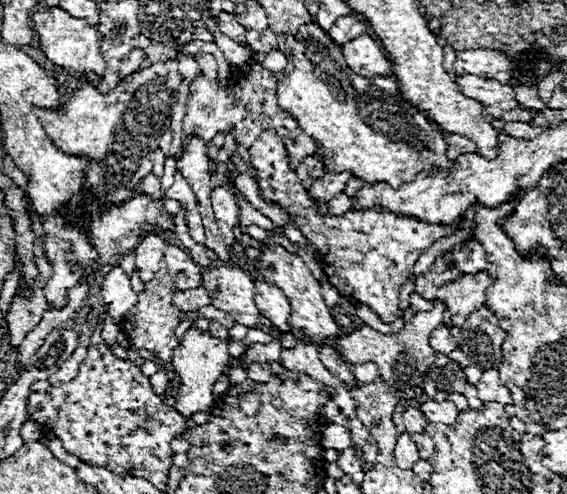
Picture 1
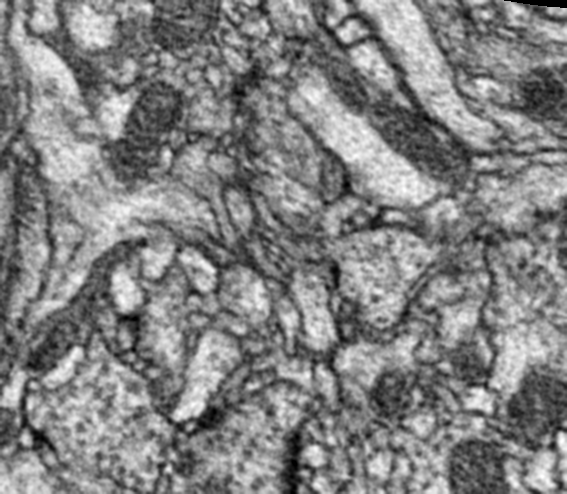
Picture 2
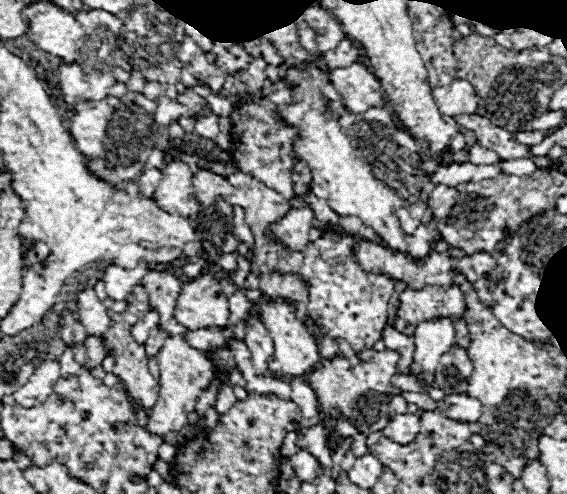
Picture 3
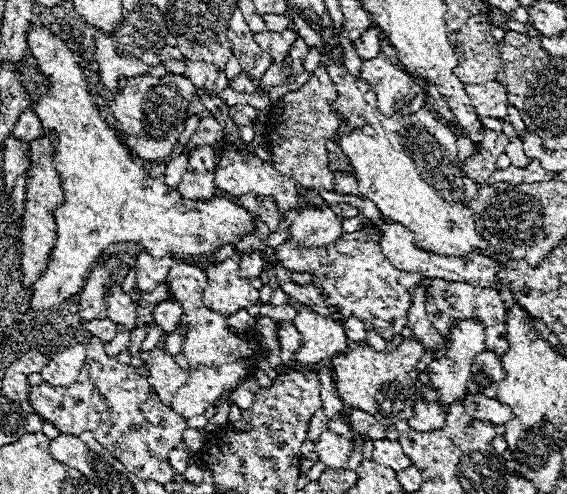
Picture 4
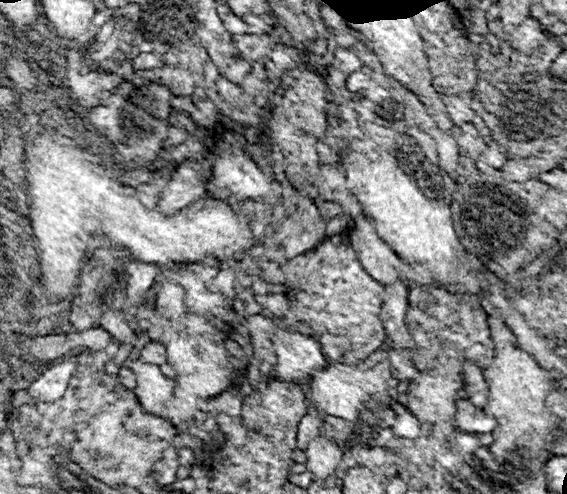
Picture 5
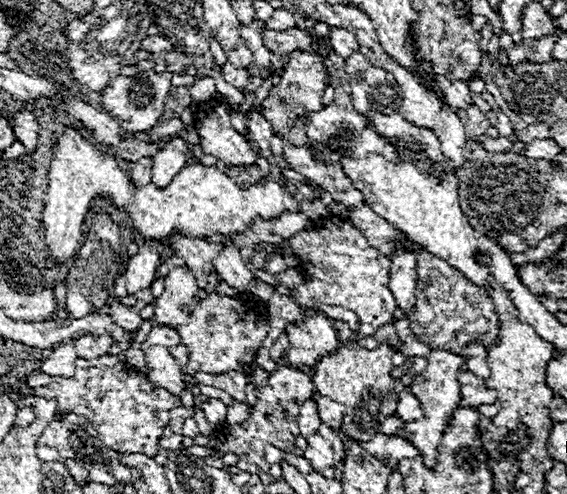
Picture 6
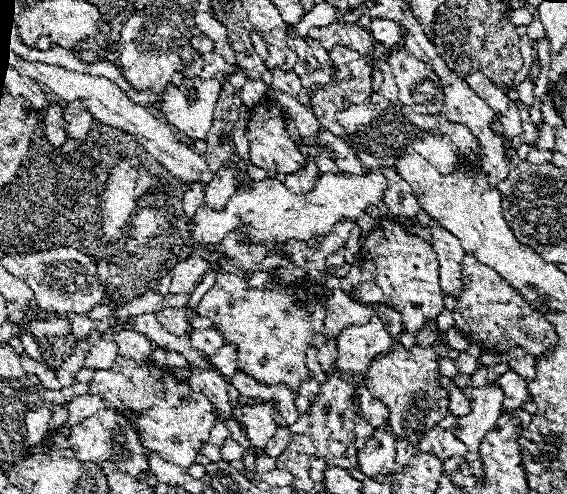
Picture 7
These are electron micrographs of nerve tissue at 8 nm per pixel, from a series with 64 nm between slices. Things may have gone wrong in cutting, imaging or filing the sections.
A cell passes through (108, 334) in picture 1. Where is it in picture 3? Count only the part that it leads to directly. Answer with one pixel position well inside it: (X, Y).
(72, 333)

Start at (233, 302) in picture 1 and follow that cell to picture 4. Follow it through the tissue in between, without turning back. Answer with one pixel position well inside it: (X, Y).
(228, 294)

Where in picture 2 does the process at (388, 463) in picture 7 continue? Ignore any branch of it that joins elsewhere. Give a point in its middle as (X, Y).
(314, 455)

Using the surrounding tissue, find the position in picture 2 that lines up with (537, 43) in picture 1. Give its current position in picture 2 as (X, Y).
(550, 78)

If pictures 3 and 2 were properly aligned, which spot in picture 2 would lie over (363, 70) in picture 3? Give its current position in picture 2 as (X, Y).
(371, 52)

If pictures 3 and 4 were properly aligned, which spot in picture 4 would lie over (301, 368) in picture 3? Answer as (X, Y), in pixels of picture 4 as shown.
(326, 350)

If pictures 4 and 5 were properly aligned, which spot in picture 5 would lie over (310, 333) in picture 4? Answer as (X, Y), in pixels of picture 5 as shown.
(285, 346)

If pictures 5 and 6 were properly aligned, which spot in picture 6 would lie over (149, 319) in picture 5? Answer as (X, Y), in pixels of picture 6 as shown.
(156, 303)

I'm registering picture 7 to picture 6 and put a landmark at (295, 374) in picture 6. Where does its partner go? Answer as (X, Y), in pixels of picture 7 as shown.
(346, 376)

